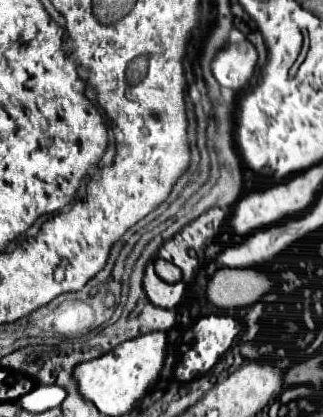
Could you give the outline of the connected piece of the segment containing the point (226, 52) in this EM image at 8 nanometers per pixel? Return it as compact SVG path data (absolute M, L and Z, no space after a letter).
M241 40L237 44L227 44L223 50L219 50L215 60L211 62L211 68L223 88L241 92L255 74L255 64L255 46L249 40Z

